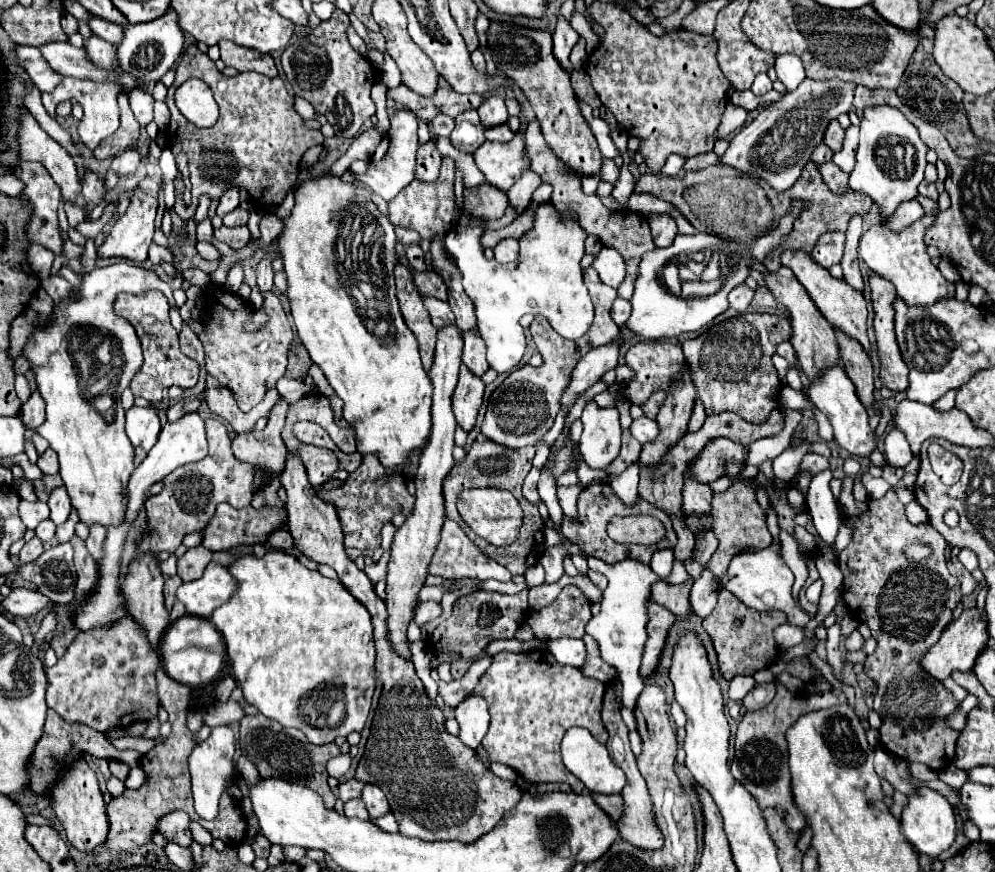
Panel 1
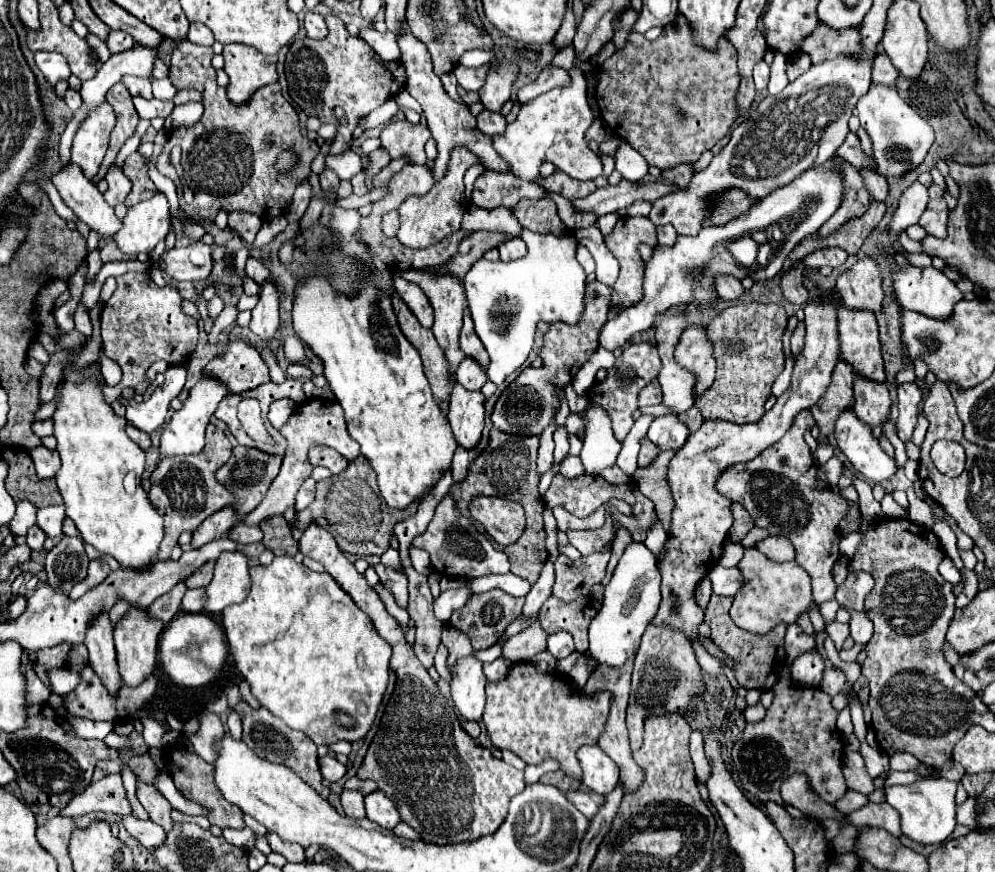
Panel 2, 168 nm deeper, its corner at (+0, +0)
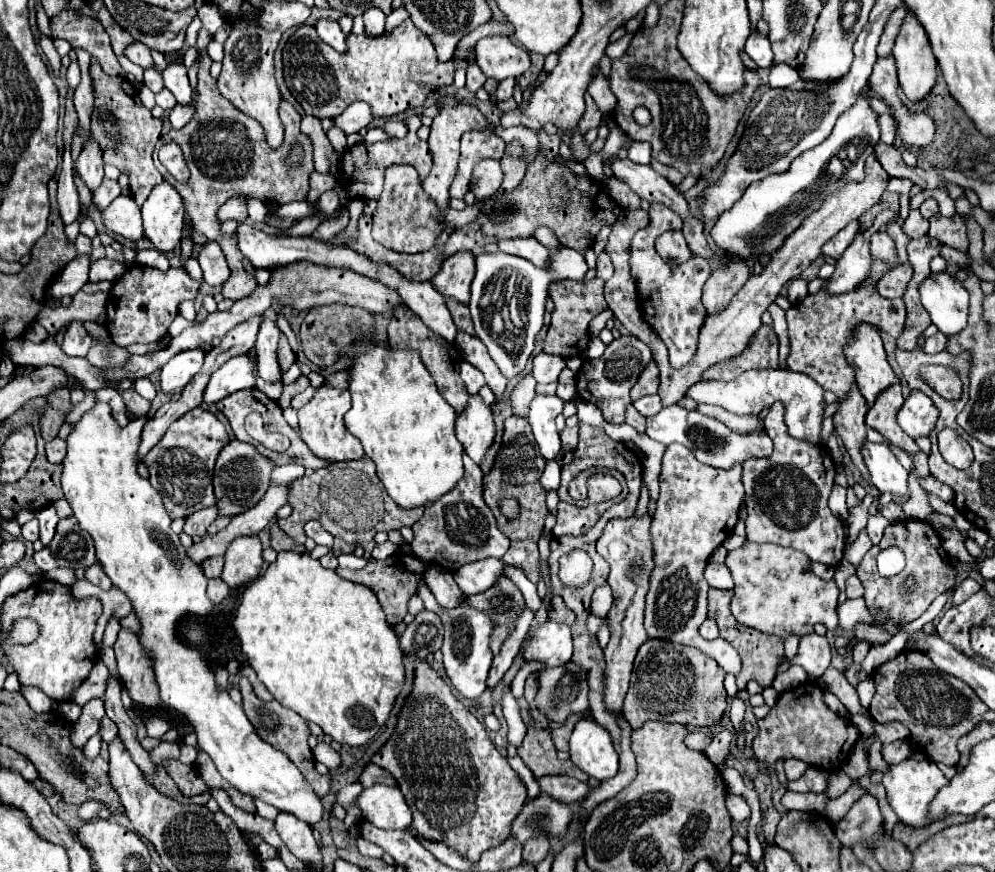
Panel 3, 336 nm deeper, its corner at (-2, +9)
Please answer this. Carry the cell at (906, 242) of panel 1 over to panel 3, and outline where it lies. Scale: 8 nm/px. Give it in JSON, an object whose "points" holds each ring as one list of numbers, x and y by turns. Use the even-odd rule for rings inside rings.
{"points":[[931,272,919,284,921,304,931,316,931,322,943,334,957,334,967,326,969,294,965,286,949,272]]}

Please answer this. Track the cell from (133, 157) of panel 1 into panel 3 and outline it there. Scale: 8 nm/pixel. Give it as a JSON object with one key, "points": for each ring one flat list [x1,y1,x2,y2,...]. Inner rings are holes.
{"points":[[103,180,101,186,95,190,93,194,93,204,97,208,107,208,117,196,121,194,121,188,119,188,119,182,117,180]]}

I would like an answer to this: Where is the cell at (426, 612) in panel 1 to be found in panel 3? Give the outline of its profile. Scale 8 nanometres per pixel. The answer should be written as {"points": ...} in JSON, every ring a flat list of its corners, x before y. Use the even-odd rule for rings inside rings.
{"points":[[485,558,467,566,461,566,453,572,453,578,465,596,479,594,481,590,491,588,503,572,505,562,497,558]]}

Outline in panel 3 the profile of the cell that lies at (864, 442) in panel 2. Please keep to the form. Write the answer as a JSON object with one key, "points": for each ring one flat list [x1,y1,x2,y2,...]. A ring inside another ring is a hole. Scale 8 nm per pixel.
{"points":[[863,444,861,456,869,470,871,482,881,492,891,492,897,498,907,498,907,470,897,462,887,444]]}

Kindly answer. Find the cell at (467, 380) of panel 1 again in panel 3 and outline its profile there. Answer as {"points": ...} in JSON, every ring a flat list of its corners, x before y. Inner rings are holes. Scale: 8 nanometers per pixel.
{"points":[[479,394,469,396,467,410,463,410,463,414,457,414,455,434,463,444,467,456,479,464,495,436,491,406,487,406]]}

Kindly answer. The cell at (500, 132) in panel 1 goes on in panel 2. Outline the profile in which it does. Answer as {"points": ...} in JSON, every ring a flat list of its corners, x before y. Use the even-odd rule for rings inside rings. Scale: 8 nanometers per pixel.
{"points":[[483,109,479,115,477,115,477,127,485,133,485,135,499,135,501,131,505,131,505,117,499,113,499,111,489,111,489,109]]}

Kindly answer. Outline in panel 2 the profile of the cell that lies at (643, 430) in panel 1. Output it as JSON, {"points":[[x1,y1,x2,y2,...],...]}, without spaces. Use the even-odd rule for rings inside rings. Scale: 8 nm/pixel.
{"points":[[667,415,667,417,657,417,651,427,647,437,659,447,659,449,681,449,691,431,677,419,677,415]]}

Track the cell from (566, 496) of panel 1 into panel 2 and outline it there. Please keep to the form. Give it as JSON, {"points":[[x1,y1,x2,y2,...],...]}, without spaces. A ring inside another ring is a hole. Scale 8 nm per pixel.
{"points":[[567,455,567,457,565,457,565,461,561,461,561,473,563,473,565,477,569,477,569,479,575,479,575,477,583,475,585,471,583,471,583,467,581,467,579,457]]}

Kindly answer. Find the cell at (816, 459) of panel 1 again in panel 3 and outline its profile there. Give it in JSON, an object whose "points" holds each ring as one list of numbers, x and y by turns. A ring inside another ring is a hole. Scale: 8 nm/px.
{"points":[[853,382,849,394,840,401,839,409,833,414,833,423,853,463,861,470,863,478,869,480,869,472,863,464,860,452,861,444,865,442,865,434,867,434,865,414,867,414,867,402,861,396,857,384]]}

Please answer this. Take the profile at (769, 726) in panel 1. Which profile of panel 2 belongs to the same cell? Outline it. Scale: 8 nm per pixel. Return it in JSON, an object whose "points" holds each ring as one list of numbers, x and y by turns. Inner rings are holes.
{"points":[[779,679,779,683,775,683,775,687,773,687,773,693,775,693,775,699,773,699,773,705,767,709,765,719,759,723,747,723,743,737,733,747,735,779,755,799,783,803,781,795,779,795,781,783,795,771,805,771,809,775,809,781,811,781,815,793,821,799,825,799,827,803,835,803,837,799,841,799,845,795,847,785,845,785,845,777,841,773,841,757,843,757,845,743,835,727,837,711,831,707,831,697,815,687,807,687,807,689,793,687,789,679]]}

